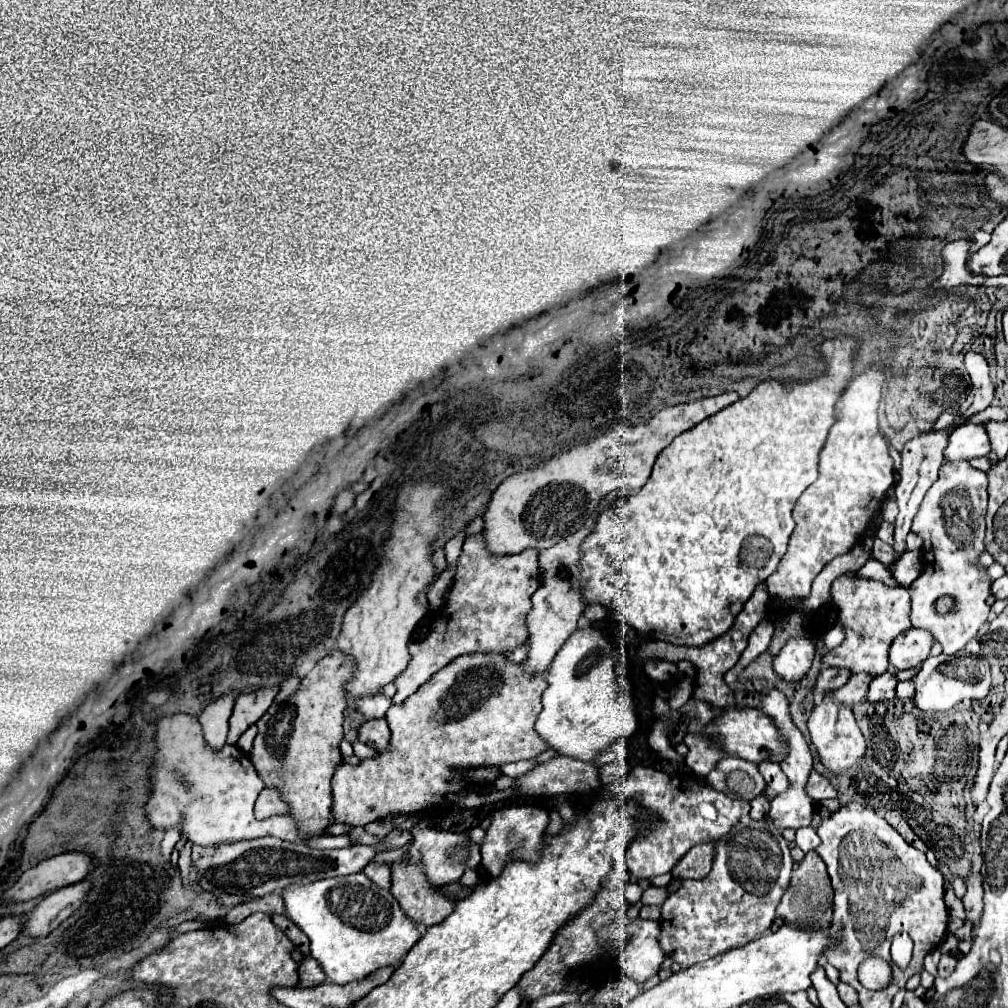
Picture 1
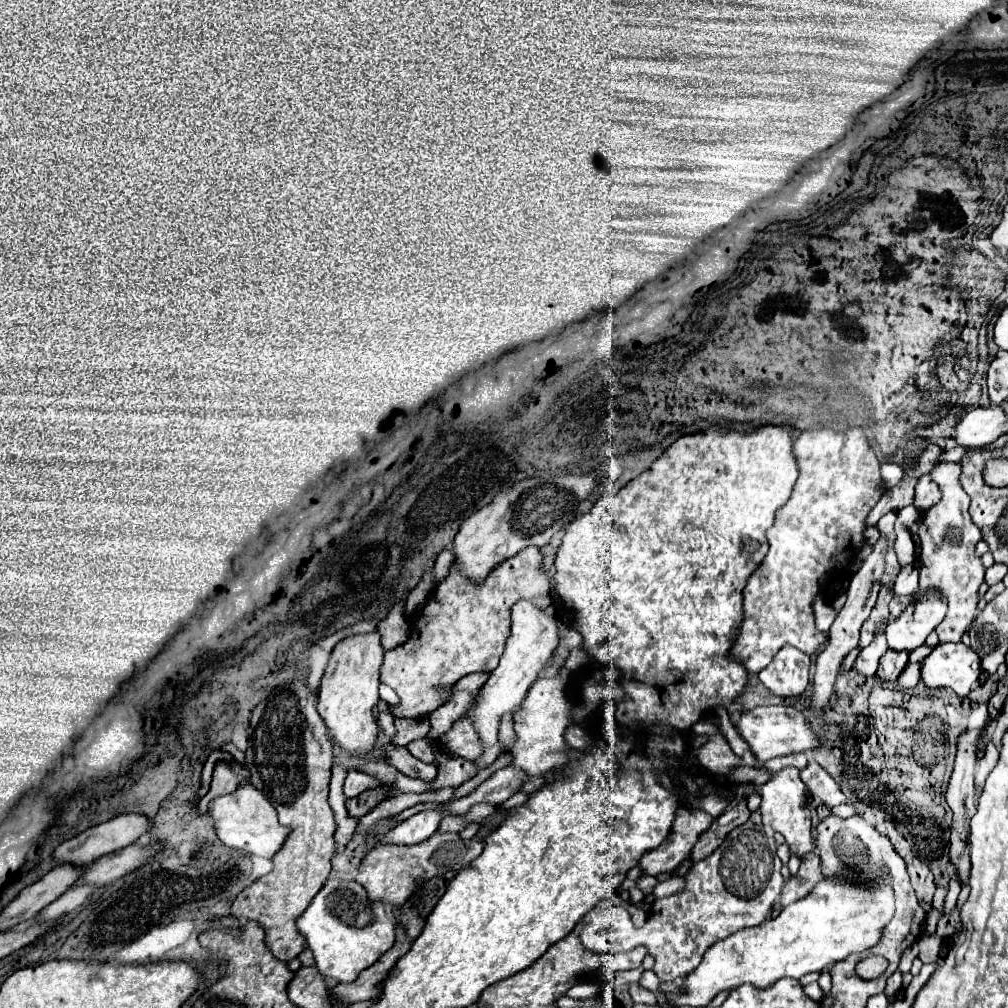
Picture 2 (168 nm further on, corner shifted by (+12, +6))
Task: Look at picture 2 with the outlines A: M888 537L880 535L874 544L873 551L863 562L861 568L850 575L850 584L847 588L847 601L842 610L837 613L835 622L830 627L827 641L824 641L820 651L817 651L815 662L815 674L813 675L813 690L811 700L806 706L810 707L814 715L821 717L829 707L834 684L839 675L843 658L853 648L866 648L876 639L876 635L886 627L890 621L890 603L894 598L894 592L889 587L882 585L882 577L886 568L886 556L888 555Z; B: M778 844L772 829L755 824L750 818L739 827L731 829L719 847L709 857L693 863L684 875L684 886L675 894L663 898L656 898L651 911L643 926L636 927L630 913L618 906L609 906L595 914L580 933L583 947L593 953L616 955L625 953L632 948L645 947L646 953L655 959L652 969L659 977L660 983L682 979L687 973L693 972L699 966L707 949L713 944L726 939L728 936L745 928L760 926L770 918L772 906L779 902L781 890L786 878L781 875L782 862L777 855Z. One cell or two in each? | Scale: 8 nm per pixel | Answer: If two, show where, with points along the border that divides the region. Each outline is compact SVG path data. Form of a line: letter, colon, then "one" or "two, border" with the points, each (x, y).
A: two, border (883, 586), (879, 589), (877, 599), (860, 627), (858, 646)
B: one

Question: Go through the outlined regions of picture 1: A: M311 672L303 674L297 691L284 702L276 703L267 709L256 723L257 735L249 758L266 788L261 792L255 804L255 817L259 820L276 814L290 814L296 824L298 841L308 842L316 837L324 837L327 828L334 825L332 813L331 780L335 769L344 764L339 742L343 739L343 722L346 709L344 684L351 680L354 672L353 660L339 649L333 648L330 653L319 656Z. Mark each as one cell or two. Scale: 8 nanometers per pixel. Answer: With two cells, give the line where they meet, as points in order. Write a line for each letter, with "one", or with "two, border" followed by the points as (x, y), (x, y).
A: two, border (266, 787), (273, 788), (279, 794), (279, 797), (288, 807), (290, 813)

